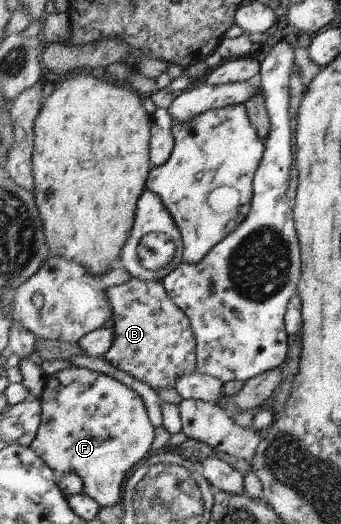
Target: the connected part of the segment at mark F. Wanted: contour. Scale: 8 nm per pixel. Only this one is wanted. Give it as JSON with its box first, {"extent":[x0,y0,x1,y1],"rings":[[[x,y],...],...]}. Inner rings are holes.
{"extent":[31,368,153,508],"rings":[[[70,368],[59,370],[59,373],[81,373],[81,379],[73,379],[65,385],[65,381],[59,381],[57,377],[47,379],[45,391],[39,397],[42,404],[41,427],[35,436],[31,449],[35,450],[39,457],[43,458],[51,469],[61,475],[65,472],[75,472],[83,480],[83,492],[92,497],[100,507],[110,508],[121,502],[121,487],[127,477],[127,473],[140,463],[141,459],[149,453],[153,443],[153,424],[147,417],[147,409],[136,391],[125,387],[111,376],[89,369],[78,368],[71,371]]]}

